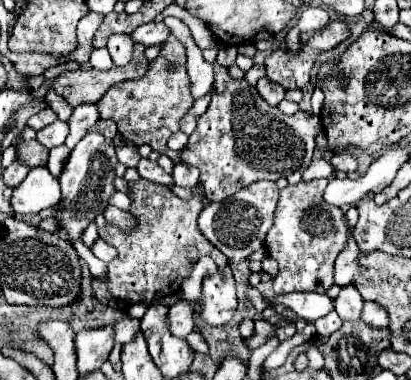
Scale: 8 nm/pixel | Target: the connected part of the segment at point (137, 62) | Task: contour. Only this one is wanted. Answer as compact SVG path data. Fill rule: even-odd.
M134 43L134 57L130 65L124 67L112 67L110 71L64 71L52 81L52 87L58 95L62 95L72 107L82 103L98 103L102 95L116 83L128 81L128 79L140 79L144 77L148 69L148 59L144 55L146 47L140 43Z

